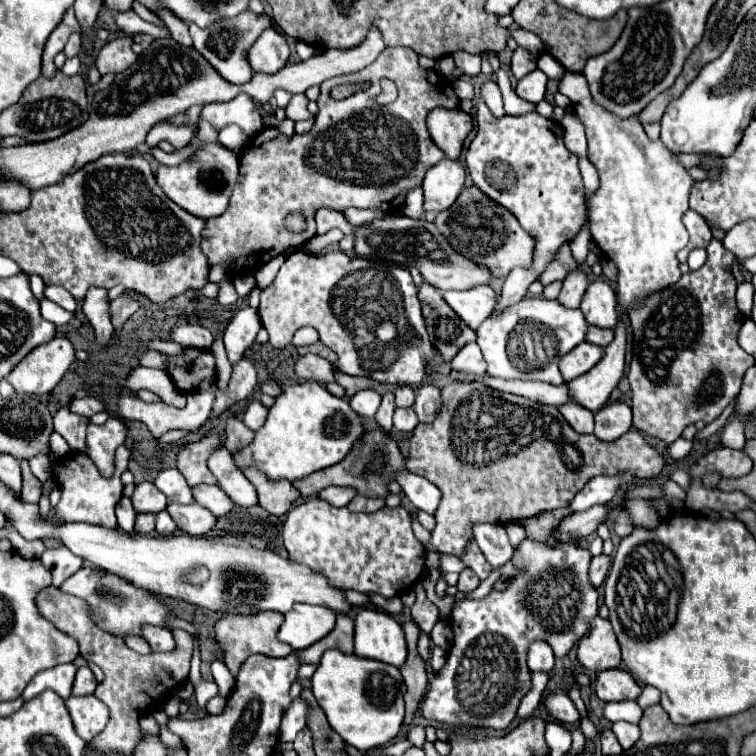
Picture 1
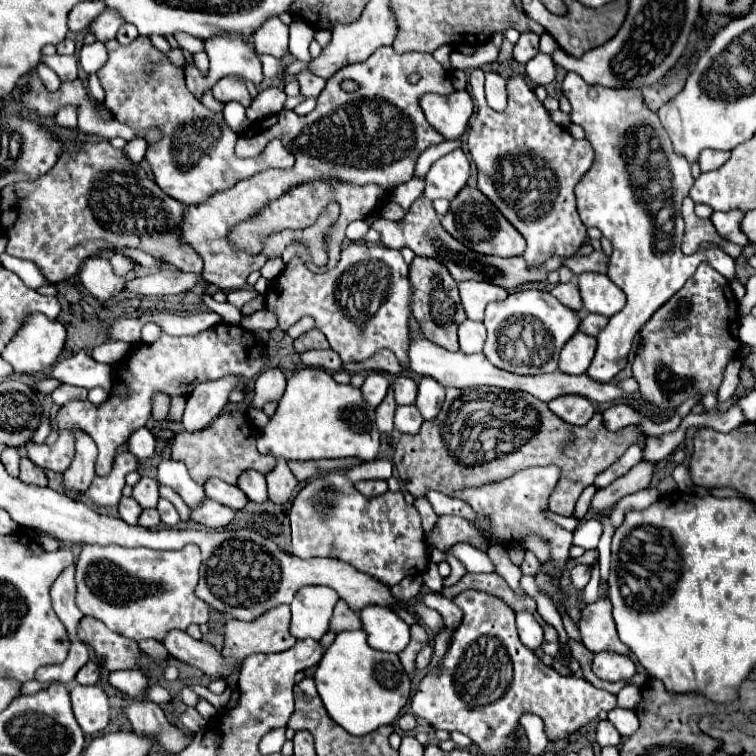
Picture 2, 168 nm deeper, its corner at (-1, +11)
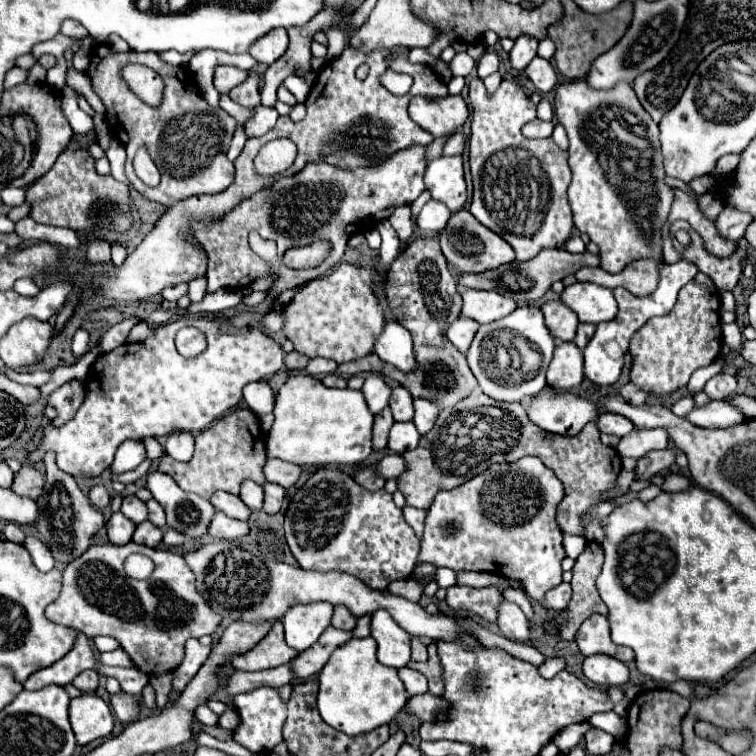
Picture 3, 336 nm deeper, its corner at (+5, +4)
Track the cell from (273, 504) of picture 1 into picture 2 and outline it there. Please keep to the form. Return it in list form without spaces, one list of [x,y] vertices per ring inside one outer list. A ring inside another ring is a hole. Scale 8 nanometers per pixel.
[[[284,458],[278,460],[276,468],[266,474],[266,482],[268,482],[268,496],[274,504],[288,502],[294,488],[298,486],[298,480],[296,480],[296,476],[292,476],[288,462]]]

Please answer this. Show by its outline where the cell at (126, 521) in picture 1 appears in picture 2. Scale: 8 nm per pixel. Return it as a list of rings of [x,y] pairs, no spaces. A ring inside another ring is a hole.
[[[122,496],[120,504],[118,504],[118,514],[120,514],[120,518],[122,518],[126,524],[136,524],[140,512],[142,512],[142,508],[140,508],[140,504],[136,504],[134,498]]]

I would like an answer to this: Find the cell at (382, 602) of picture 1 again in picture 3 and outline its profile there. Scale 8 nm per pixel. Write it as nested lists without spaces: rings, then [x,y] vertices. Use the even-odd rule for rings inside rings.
[[[412,579],[394,581],[394,583],[390,583],[388,589],[390,589],[392,593],[400,595],[400,597],[408,597],[410,601],[420,601],[420,597],[422,597],[422,587],[420,587],[416,581],[412,581]]]

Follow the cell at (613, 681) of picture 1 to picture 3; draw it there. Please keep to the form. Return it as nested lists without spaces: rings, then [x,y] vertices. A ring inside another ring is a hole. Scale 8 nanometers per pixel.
[[[598,653],[598,655],[590,655],[584,659],[584,675],[586,679],[590,679],[596,685],[602,687],[620,687],[624,683],[628,683],[628,667],[626,663]]]

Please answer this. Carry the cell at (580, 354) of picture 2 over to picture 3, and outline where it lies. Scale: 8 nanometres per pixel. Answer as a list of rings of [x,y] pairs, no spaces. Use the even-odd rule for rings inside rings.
[[[558,343],[554,349],[554,359],[546,371],[548,385],[556,391],[574,391],[572,387],[580,387],[582,379],[584,379],[584,355],[582,355],[582,351],[574,343]]]

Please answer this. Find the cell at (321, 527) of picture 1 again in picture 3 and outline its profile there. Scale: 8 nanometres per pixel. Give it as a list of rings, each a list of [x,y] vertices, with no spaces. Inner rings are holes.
[[[318,469],[292,497],[286,511],[286,541],[302,569],[344,571],[372,589],[386,589],[390,581],[408,579],[418,553],[420,539],[404,521],[390,493],[366,491],[354,479],[336,469]],[[320,541],[324,545],[320,547]]]

